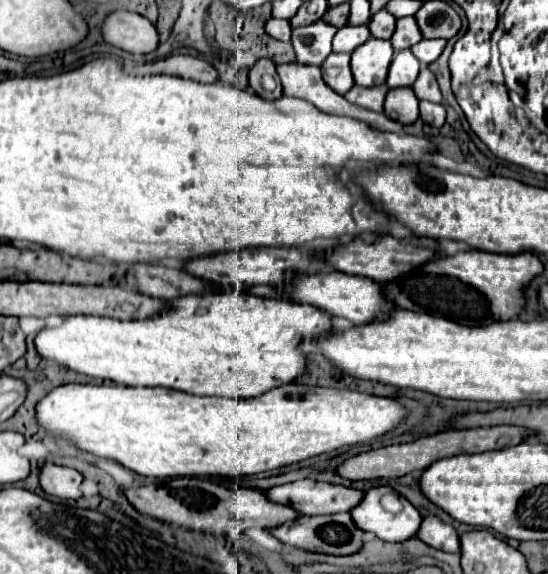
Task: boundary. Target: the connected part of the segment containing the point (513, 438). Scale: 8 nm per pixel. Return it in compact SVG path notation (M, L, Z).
M489 426L489 428L469 428L469 430L447 430L437 432L431 436L423 436L419 440L407 442L407 444L393 444L383 446L377 450L355 454L347 460L343 460L335 474L347 480L371 480L371 478L393 478L393 476L405 476L413 470L425 470L431 462L455 456L455 454L475 454L475 452L487 452L487 450L499 450L505 446L515 446L523 442L523 438L529 432L519 426Z

